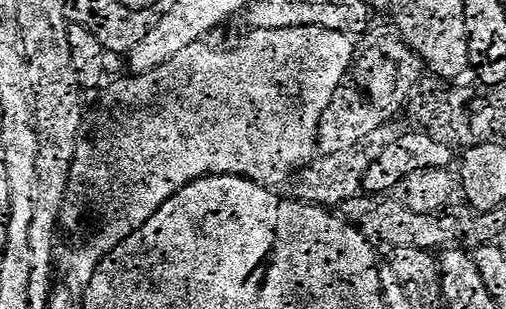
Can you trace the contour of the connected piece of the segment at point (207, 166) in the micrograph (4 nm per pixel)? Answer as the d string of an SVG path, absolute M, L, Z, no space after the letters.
M320 27L265 29L264 31L251 31L248 36L247 43L233 48L232 51L214 51L213 48L206 47L208 44L203 41L194 43L189 45L189 49L177 53L177 57L173 57L173 61L165 61L165 65L144 75L126 77L127 79L113 84L111 88L108 86L102 92L104 95L103 100L99 103L99 112L92 119L90 116L89 122L75 146L75 160L71 166L71 180L67 186L66 206L64 206L61 216L62 226L64 228L67 226L71 230L71 243L75 246L75 252L71 255L71 272L68 273L67 280L65 280L68 291L72 293L86 291L101 260L113 248L121 245L121 241L125 241L134 231L141 229L141 225L145 225L145 221L149 221L149 217L153 217L153 213L157 213L157 209L161 209L161 205L165 205L165 201L169 201L169 197L173 197L178 191L185 189L185 185L203 179L207 175L240 175L243 179L252 179L253 182L260 183L262 187L275 189L282 185L294 171L299 170L308 162L307 150L311 147L311 130L314 129L315 123L322 121L323 114L332 106L335 93L339 90L341 81L349 69L352 57L355 56L355 43L352 36L330 32L329 29Z

